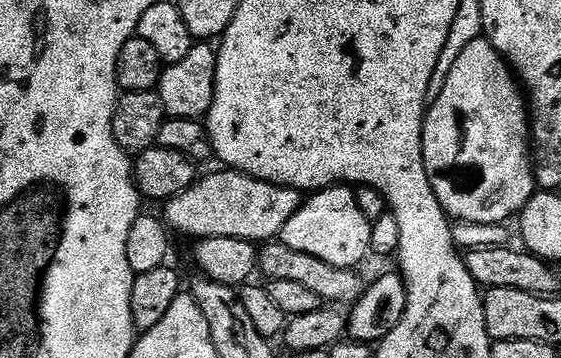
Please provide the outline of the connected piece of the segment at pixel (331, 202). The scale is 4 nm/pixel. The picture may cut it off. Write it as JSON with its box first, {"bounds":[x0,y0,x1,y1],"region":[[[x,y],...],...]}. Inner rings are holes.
{"bounds":[281,186,371,269],"region":[[[332,186],[304,199],[297,214],[285,222],[281,243],[301,250],[301,254],[313,254],[313,258],[321,258],[329,266],[358,269],[371,252],[371,226],[365,214],[361,214],[361,206],[357,206],[354,191],[347,186]]]}

